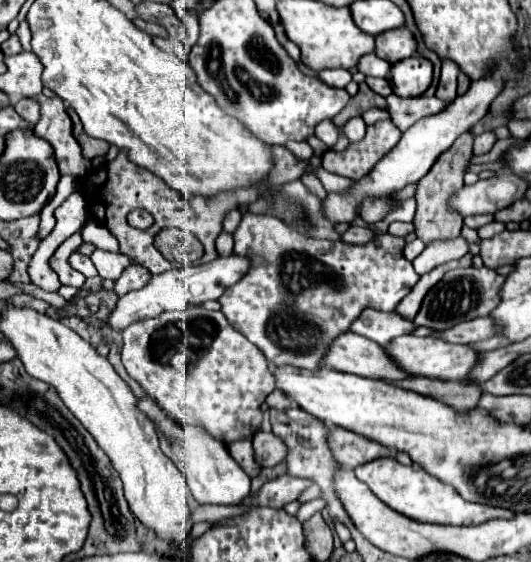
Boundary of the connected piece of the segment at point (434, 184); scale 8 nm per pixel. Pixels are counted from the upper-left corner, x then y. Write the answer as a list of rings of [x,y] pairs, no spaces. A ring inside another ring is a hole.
[[[470,133],[460,135],[454,145],[444,151],[440,155],[440,159],[436,159],[436,163],[432,165],[432,169],[428,171],[428,175],[424,175],[424,179],[420,179],[420,183],[416,183],[416,215],[414,215],[414,233],[418,239],[422,239],[424,243],[434,243],[434,241],[448,241],[448,239],[456,239],[460,235],[462,229],[462,219],[460,215],[448,211],[448,199],[464,185],[462,177],[466,173],[466,167],[470,163],[472,157],[472,141],[474,137]]]

